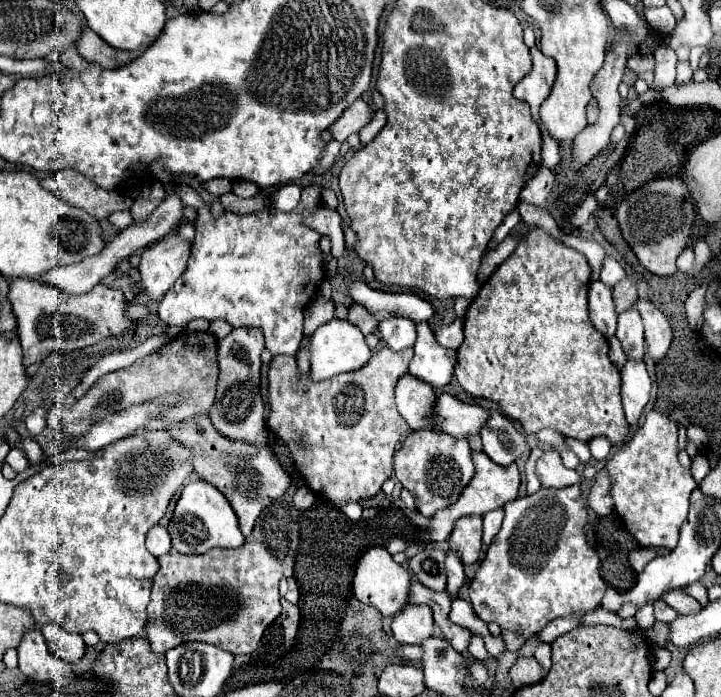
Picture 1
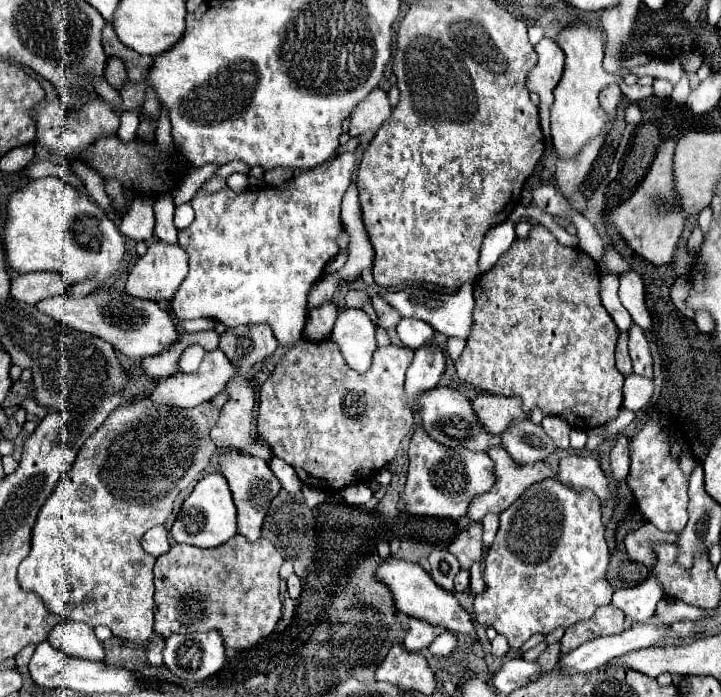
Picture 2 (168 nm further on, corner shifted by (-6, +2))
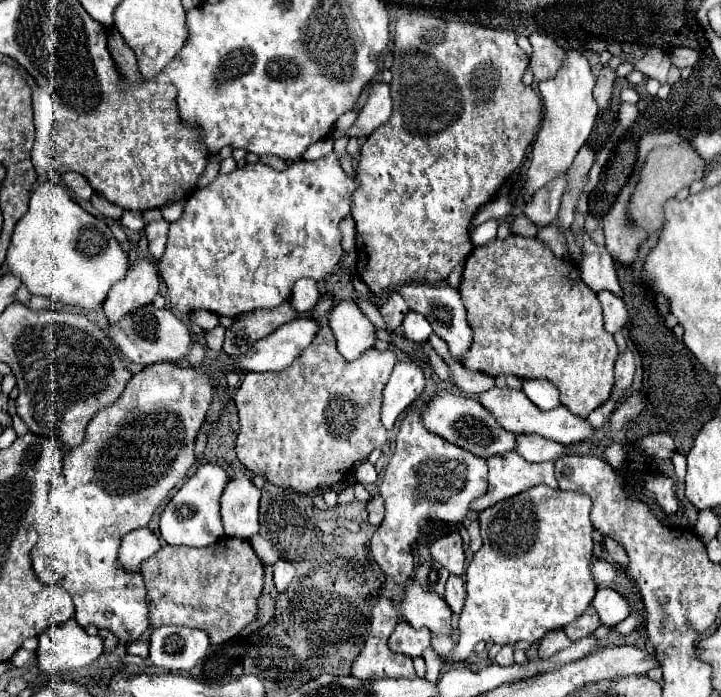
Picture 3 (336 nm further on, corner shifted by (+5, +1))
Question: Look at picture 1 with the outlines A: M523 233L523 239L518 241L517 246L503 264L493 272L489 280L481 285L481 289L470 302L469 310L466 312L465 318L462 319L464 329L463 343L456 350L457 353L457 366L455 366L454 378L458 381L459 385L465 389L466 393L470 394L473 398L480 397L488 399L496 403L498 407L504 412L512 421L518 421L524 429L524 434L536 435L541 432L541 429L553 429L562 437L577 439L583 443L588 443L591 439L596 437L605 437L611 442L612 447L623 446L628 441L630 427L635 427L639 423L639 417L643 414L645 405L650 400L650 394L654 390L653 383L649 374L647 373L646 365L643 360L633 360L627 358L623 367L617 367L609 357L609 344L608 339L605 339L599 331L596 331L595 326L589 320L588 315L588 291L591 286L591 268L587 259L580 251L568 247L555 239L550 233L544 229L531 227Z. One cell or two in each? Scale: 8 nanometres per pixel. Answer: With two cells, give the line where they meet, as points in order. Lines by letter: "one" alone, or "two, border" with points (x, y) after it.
A: two, border (620, 368), (621, 384), (619, 393), (623, 414), (630, 426)

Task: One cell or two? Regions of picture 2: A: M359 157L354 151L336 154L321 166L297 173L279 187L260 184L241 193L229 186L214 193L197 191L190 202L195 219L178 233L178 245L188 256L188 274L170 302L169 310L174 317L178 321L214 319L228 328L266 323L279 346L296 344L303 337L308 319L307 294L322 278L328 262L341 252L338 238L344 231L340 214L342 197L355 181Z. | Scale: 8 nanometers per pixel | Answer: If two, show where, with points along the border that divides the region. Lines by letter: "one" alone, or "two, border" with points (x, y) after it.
A: one

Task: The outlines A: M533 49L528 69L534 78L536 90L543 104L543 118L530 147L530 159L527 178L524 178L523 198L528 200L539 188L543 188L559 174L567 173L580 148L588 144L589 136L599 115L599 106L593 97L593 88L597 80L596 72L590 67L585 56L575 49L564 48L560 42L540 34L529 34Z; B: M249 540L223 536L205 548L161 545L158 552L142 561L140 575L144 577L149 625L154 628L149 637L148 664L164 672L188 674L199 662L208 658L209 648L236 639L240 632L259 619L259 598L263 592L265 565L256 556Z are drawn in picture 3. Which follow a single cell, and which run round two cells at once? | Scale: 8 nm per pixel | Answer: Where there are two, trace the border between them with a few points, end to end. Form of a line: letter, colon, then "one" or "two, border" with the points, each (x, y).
A: two, border (565, 48), (564, 57), (556, 73), (535, 85)
B: two, border (154, 629), (162, 625), (195, 627), (201, 629), (207, 635), (212, 645)

